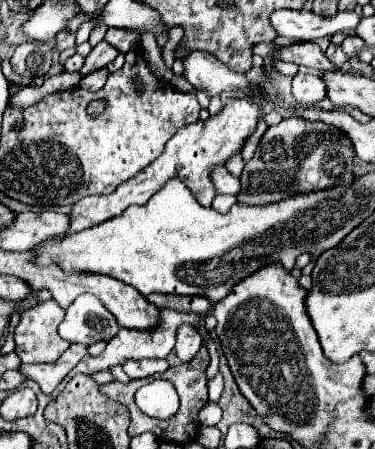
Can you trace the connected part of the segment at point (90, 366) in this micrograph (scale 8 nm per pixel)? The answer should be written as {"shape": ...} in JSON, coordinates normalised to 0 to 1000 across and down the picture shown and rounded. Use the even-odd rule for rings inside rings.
{"shape":[[[427,690],[427,722],[421,731],[411,735],[389,735],[389,739],[373,739],[373,735],[336,735],[336,731],[320,731],[315,748],[304,748],[288,771],[277,775],[272,788],[261,793],[229,793],[208,806],[208,815],[160,851],[155,860],[155,873],[171,869],[171,860],[187,851],[187,842],[197,842],[203,833],[251,833],[251,829],[267,829],[267,824],[288,824],[299,815],[325,815],[325,806],[341,806],[341,802],[384,802],[384,797],[443,797],[459,775],[464,775],[464,762],[469,762],[469,735],[480,722],[512,722],[517,731],[528,731],[528,699],[480,699],[469,690]]]}

